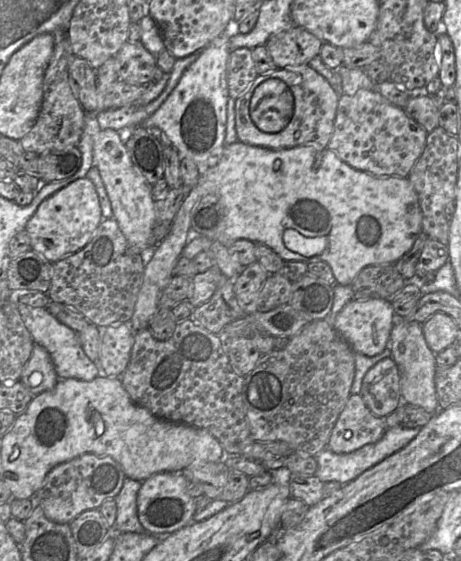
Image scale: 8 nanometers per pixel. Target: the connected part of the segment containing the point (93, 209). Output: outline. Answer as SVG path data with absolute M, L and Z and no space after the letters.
M83 177L45 199L27 222L25 231L30 238L32 251L55 263L85 247L102 219L95 186L90 179Z

